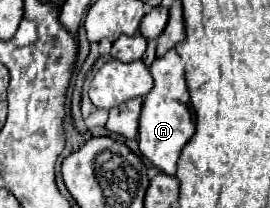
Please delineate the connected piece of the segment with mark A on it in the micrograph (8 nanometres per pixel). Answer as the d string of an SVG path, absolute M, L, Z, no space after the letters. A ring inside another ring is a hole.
M170 50L170 54L166 54L164 58L154 60L150 72L154 78L154 88L148 92L148 96L144 96L142 114L138 122L138 148L140 154L160 172L168 176L176 176L176 162L180 158L180 152L196 132L186 76L184 76L184 62L176 54L176 50Z

